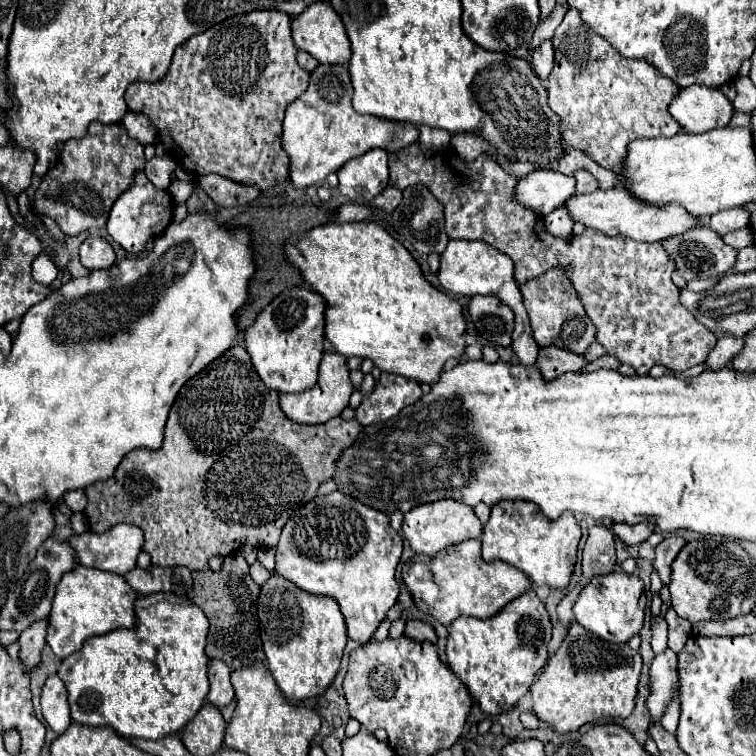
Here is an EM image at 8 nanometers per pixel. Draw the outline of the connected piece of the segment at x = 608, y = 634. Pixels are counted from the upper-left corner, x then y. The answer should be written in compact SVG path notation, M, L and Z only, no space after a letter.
M615 571L609 575L593 577L581 591L577 603L573 605L573 613L577 623L581 623L593 635L619 645L619 643L627 643L633 635L639 635L643 627L645 605L647 605L647 597L645 597L643 581L635 575L625 575L623 571Z

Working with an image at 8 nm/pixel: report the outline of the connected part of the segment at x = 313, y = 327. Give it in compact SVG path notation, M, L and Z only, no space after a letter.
M305 285L283 291L255 319L245 333L245 349L261 381L277 393L301 393L317 383L319 361L323 355L325 303Z

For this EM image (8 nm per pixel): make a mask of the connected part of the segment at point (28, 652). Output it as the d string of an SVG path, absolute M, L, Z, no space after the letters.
M47 619L33 623L19 635L19 645L21 645L19 657L23 659L29 671L39 663L41 649L45 647L45 635L47 635Z

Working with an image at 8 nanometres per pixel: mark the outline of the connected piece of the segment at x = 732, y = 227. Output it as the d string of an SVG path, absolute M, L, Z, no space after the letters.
M727 209L721 213L715 213L713 217L709 217L709 229L713 229L719 235L725 235L729 231L737 231L741 227L745 227L745 223L749 221L749 217L745 215L745 211L739 209Z

